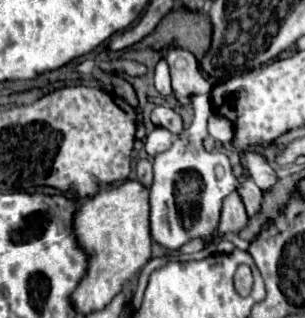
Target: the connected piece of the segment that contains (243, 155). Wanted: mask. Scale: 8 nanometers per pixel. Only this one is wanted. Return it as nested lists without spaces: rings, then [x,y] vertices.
[[[242,150],[240,152],[240,164],[246,172],[250,172],[252,180],[258,184],[258,188],[262,192],[266,192],[268,188],[272,188],[278,180],[278,176],[274,174],[274,168],[268,164],[266,156],[262,156],[260,152],[252,152],[252,150]]]

